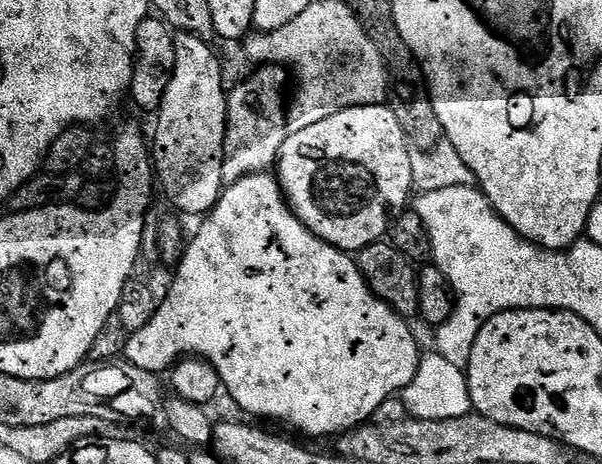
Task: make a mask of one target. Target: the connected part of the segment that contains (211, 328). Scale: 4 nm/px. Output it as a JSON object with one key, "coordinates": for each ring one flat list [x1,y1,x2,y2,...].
{"coordinates":[[257,173,247,175,236,183,228,185,220,194,217,204,211,213,202,219,199,231,195,239,186,243,183,256,174,267,175,279,167,290,167,295,162,296,161,301,155,307,155,315,140,331,132,333,127,338,126,361,131,362,137,368,156,376,170,371,180,359,188,356,198,356,204,362,208,362,216,370,222,389,228,396,240,406,247,414,256,414,259,418,272,418,275,422,284,422,303,434,312,434,315,438,323,438,326,434,338,436,354,430,356,426,364,425,379,410,379,405,390,396,391,393,402,392,414,378,418,370,421,349,415,343,411,330,406,321,400,318,394,310,387,307,376,294,365,284,355,259,350,253,338,250,336,246,330,246,323,242,313,232,301,224,291,207,288,206,283,191,279,189,278,177,270,173]]}

